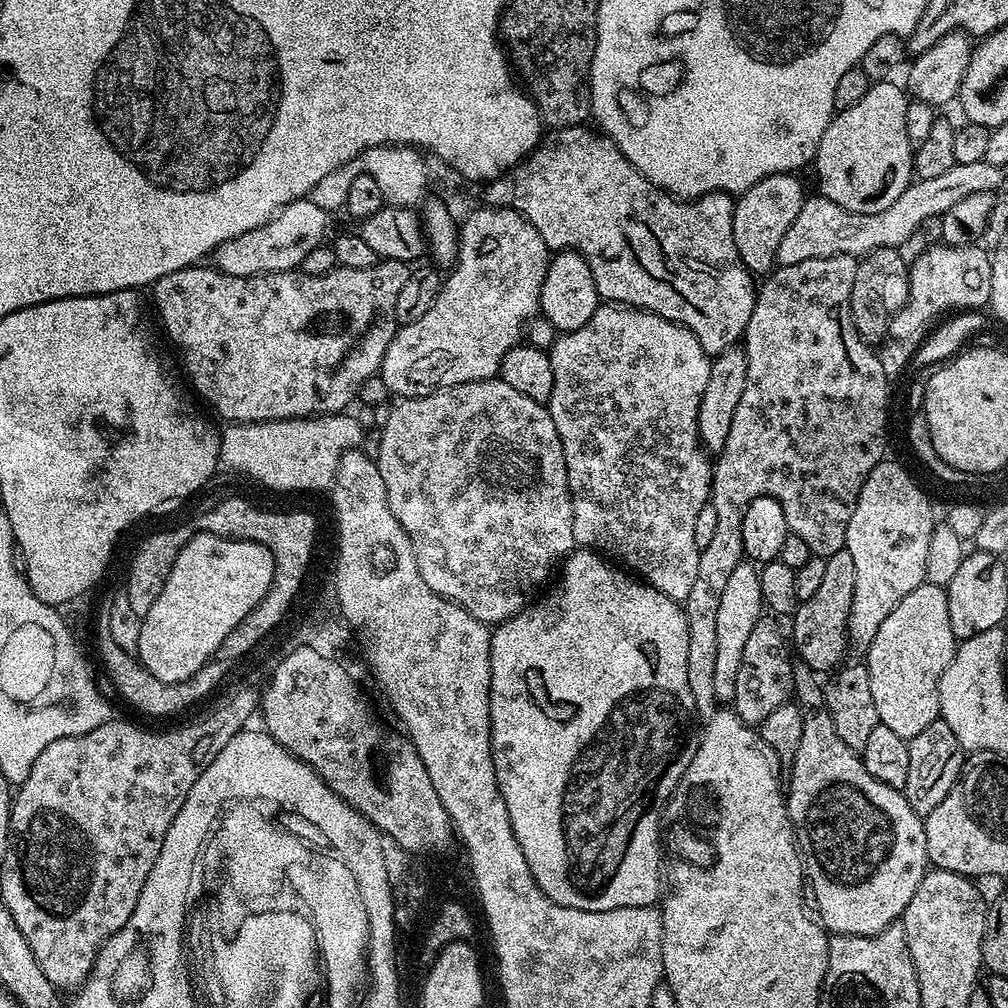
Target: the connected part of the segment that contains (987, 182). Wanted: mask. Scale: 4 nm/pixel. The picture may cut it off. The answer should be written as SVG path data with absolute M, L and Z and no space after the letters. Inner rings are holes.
M984 159L955 164L946 170L946 174L938 174L938 178L913 179L907 190L898 194L898 199L886 206L886 210L878 210L878 214L858 214L830 202L822 195L809 195L802 210L798 210L798 218L794 218L794 226L786 230L778 245L777 265L794 266L794 262L806 262L806 258L861 258L879 247L898 248L924 223L943 216L956 202L962 202L962 198L979 192L995 193L1001 187L999 184L1003 182L1004 174L1004 168L990 166L990 162Z

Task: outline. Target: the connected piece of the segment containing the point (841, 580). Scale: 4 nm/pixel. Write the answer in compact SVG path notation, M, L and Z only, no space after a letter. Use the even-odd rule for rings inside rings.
M848 552L827 557L826 571L818 591L811 598L799 601L799 607L790 620L790 640L799 659L809 662L828 660L831 656L838 655L844 644L846 648L850 602L854 602L854 577L854 558L850 558Z

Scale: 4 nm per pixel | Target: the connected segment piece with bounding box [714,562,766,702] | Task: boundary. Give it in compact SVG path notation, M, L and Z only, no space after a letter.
M741 562L734 566L727 585L722 593L722 603L718 606L718 643L716 643L716 669L714 669L714 694L717 701L735 701L738 686L738 669L742 667L742 650L746 638L754 631L760 617L765 615L766 607L759 588L760 574L757 565L752 562Z

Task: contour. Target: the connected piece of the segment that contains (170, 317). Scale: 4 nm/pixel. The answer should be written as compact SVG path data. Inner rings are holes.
M380 260L366 270L350 270L335 267L324 276L311 276L299 270L291 272L267 272L265 276L235 276L226 274L215 266L189 266L174 274L166 274L156 281L151 289L156 299L156 312L168 331L168 336L180 347L184 355L184 364L188 367L188 376L196 387L196 392L202 399L221 416L232 424L271 424L273 420L299 420L314 416L340 414L345 411L348 403L357 399L357 392L366 378L377 375L380 363L394 338L398 321L396 318L396 303L398 294L402 294L402 286L408 284L410 268L402 260Z

